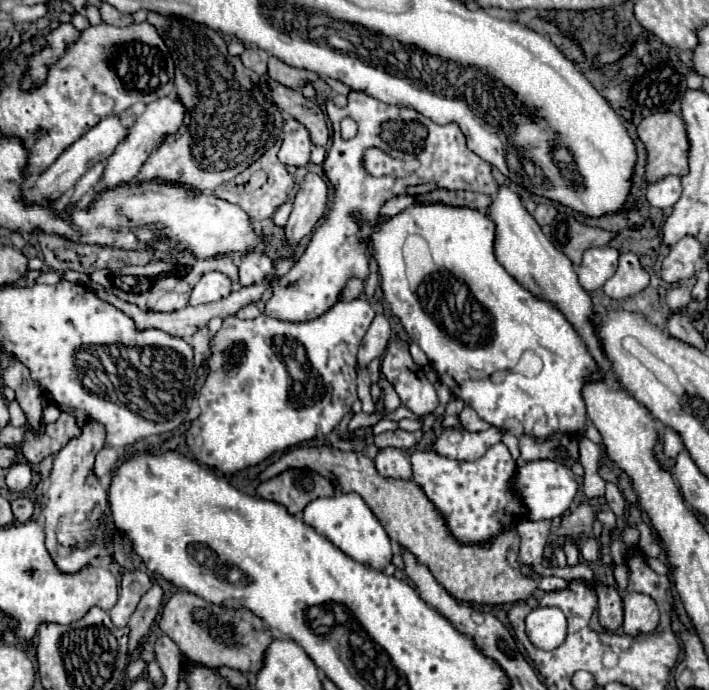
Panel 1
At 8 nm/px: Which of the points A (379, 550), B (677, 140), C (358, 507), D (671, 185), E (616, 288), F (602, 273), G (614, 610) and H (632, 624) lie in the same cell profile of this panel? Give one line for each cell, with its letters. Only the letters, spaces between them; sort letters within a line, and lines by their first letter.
A C
B
D
E
F
G
H

